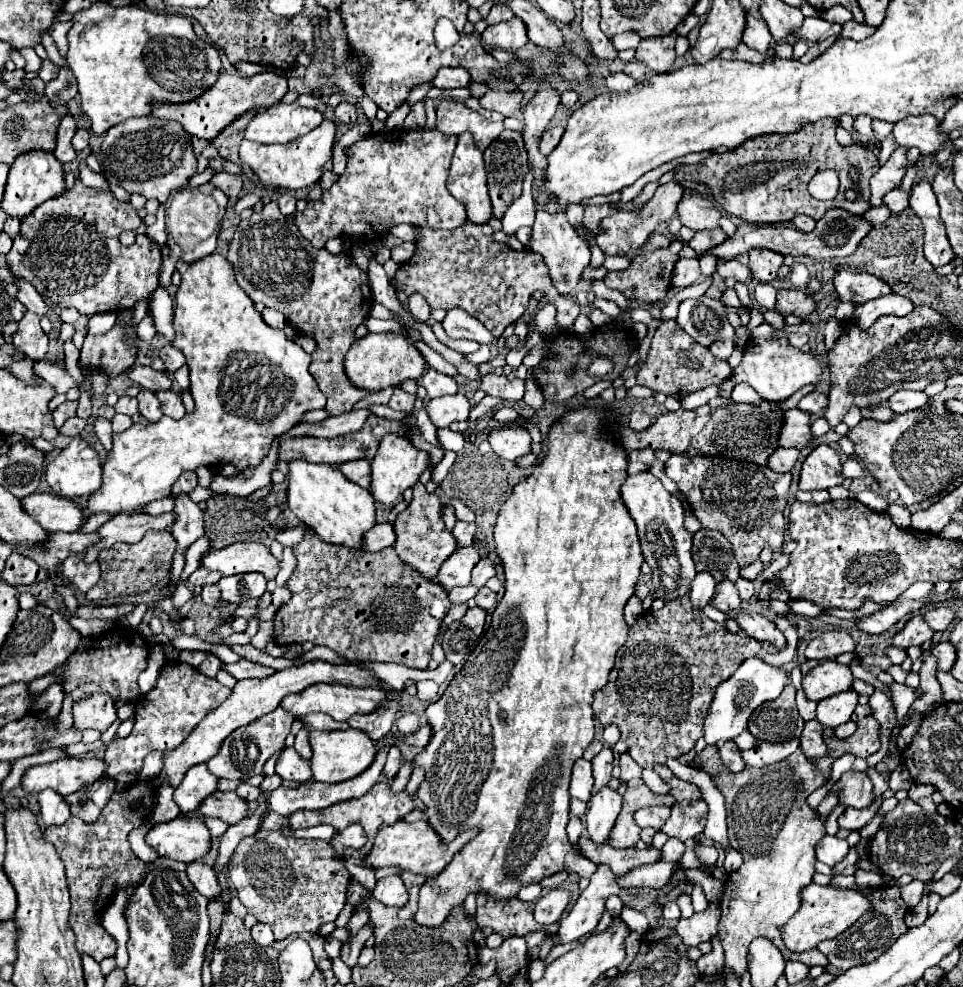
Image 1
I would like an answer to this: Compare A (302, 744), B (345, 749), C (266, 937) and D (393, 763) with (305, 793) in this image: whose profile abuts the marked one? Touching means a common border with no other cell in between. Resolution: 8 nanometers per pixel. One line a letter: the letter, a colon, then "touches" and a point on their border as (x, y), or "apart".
A: apart
B: touches (352, 777)
C: apart
D: touches (385, 758)

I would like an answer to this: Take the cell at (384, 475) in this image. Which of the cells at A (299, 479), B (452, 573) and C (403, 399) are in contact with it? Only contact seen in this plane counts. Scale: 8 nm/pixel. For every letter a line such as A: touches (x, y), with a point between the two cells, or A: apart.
A: touches (371, 495)
B: apart
C: apart

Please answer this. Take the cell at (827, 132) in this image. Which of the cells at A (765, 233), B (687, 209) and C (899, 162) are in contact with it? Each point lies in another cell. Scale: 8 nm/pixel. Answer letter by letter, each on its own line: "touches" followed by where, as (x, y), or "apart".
A: touches (839, 207)
B: touches (716, 204)
C: touches (869, 182)

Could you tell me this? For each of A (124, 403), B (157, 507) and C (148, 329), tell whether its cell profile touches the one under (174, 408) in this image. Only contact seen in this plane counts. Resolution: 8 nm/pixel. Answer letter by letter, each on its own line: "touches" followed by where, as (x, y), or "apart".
A: apart
B: apart
C: apart

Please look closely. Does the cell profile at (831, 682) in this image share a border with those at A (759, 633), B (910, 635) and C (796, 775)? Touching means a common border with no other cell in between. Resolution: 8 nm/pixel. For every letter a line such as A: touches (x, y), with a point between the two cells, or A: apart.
A: apart
B: apart
C: apart

